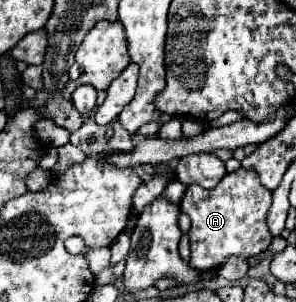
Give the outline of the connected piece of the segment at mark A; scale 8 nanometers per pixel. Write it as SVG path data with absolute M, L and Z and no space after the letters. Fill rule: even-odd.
M238 169L228 173L214 189L202 189L192 185L186 189L180 210L190 221L190 265L202 271L218 269L230 255L244 259L256 257L268 249L272 235L268 233L266 217L272 205L272 193L260 185L258 175L252 169Z

